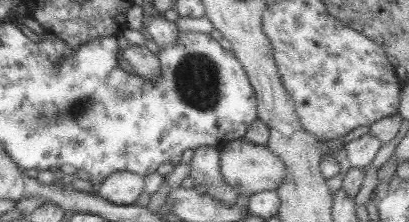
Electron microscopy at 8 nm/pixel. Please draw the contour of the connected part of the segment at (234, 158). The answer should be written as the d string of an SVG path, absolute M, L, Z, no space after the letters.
M243 138L224 143L219 152L219 172L223 181L236 191L237 195L249 195L260 191L275 190L283 178L281 161L266 146L254 145Z

